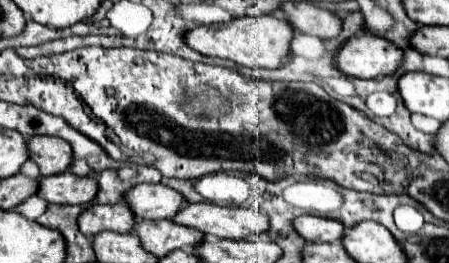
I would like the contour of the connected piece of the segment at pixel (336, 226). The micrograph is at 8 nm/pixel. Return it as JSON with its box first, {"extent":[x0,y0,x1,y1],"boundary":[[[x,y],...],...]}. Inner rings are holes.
{"extent":[295,215,345,243],"boundary":[[[301,215],[295,219],[295,229],[301,237],[315,243],[335,243],[341,241],[345,235],[345,225],[335,219],[315,217],[315,215]]]}

